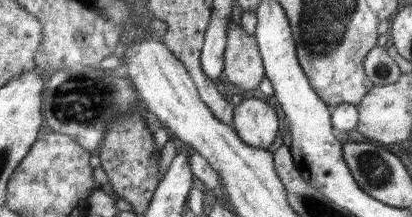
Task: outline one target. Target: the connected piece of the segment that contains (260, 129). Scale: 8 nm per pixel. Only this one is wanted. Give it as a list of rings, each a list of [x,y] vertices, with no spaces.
[[[262,96],[252,98],[243,98],[238,106],[233,108],[233,127],[238,134],[238,137],[250,147],[258,147],[267,149],[274,143],[276,135],[278,135],[278,115],[276,110]]]

